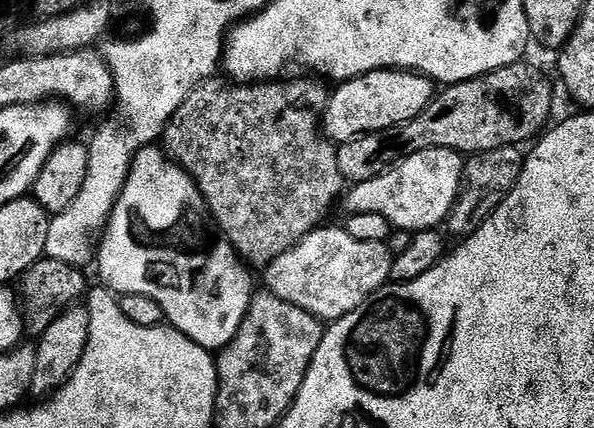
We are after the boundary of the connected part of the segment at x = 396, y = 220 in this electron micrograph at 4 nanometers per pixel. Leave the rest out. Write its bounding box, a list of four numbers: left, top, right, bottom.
[342,146,465,230]

